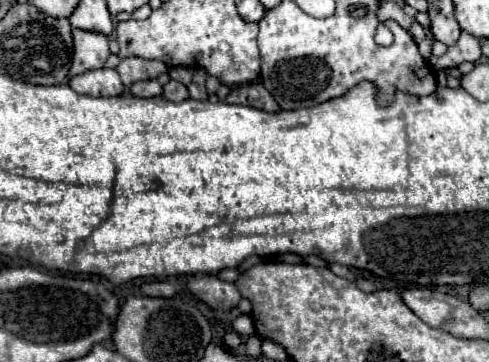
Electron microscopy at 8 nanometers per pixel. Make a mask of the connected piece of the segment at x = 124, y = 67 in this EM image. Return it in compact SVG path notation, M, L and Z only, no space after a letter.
M125 58L117 66L117 72L125 86L131 86L141 80L157 78L159 74L167 72L167 66L159 60L145 60L145 58Z

